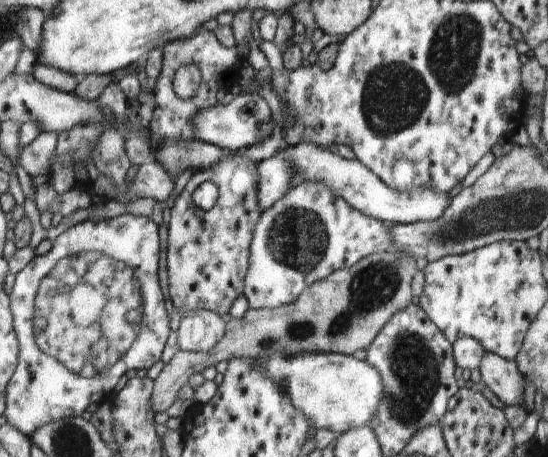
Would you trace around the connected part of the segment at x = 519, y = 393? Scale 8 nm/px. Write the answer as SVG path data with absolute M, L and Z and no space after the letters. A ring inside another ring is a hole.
M486 352L478 369L484 383L506 407L526 407L524 396L526 378L518 370L515 361Z

